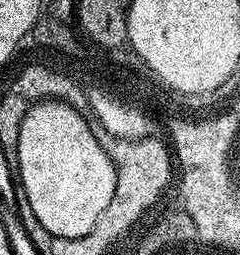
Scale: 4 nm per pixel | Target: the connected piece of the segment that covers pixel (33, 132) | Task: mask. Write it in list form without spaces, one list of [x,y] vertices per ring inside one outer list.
[[[42,100],[36,106],[32,106],[27,112],[27,116],[23,120],[23,124],[19,128],[19,148],[17,149],[17,159],[19,160],[19,172],[21,173],[21,189],[24,190],[27,200],[31,204],[31,212],[37,218],[38,227],[43,231],[46,230],[46,235],[54,238],[78,238],[79,236],[87,236],[94,233],[98,229],[99,223],[104,216],[104,210],[107,204],[111,204],[111,196],[115,192],[115,180],[117,179],[117,169],[113,167],[113,161],[109,158],[109,151],[93,135],[93,130],[89,127],[89,122],[84,113],[80,109],[69,104],[64,100]]]

